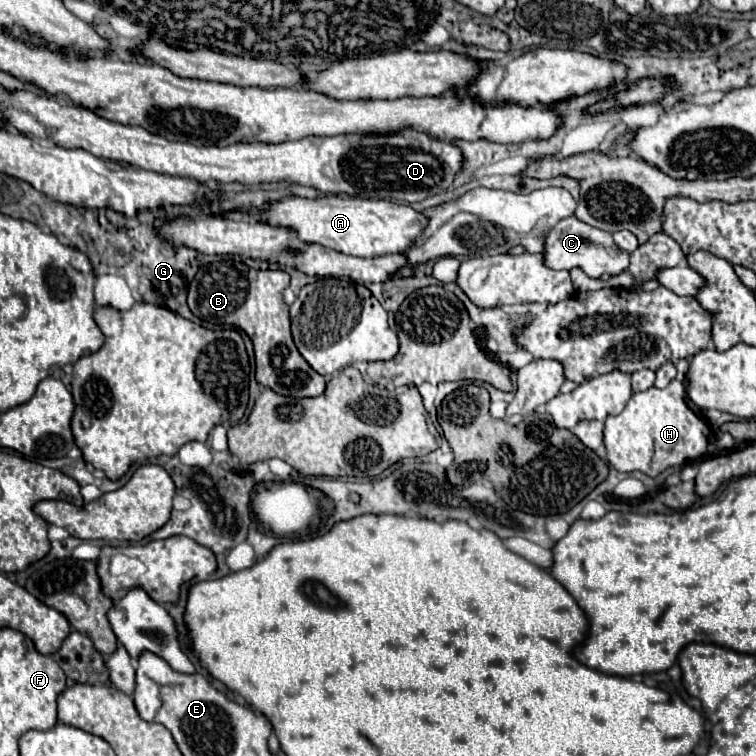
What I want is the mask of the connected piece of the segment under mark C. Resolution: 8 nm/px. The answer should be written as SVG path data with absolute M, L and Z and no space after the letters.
M569 216L559 224L555 224L549 236L545 238L545 264L553 270L571 270L579 266L591 278L601 278L601 274L619 276L629 266L629 252L621 250L613 242L613 236L609 232L593 228L577 220L575 216Z

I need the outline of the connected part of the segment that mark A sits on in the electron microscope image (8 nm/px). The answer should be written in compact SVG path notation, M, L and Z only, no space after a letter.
M291 196L287 200L275 202L269 206L267 212L257 212L257 218L269 222L269 224L281 224L283 228L295 228L299 238L307 244L315 242L325 248L333 248L343 254L351 256L361 256L361 258L375 258L375 256L385 256L385 254L403 254L407 252L413 242L421 236L421 232L427 226L427 216L423 212L413 210L411 206L403 206L391 200L367 200L367 198L357 198L357 196L321 196L317 200L309 198L299 198Z

